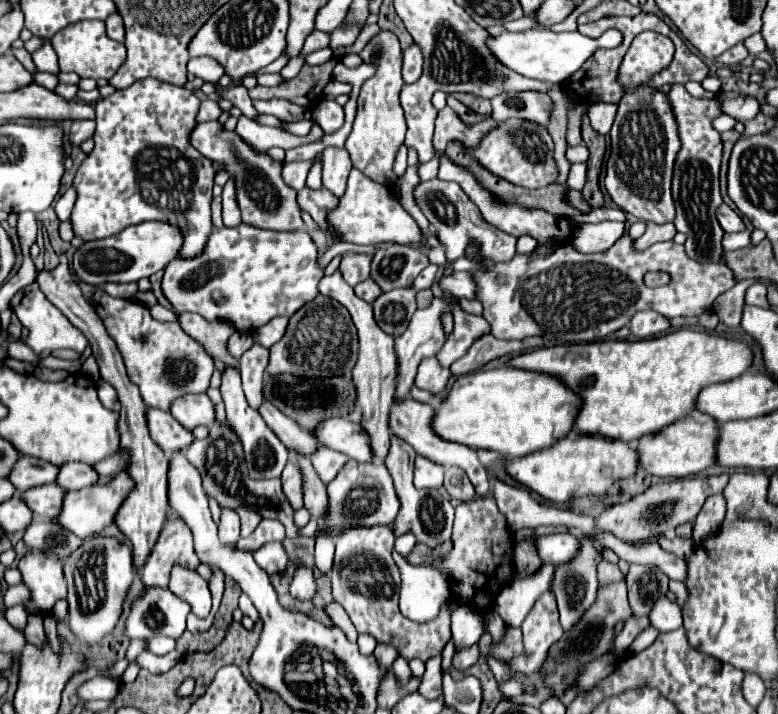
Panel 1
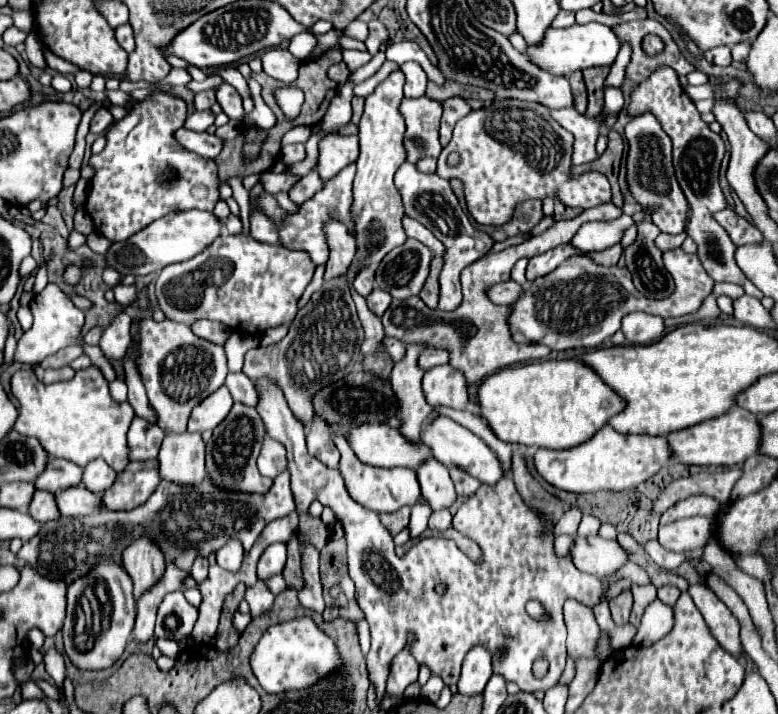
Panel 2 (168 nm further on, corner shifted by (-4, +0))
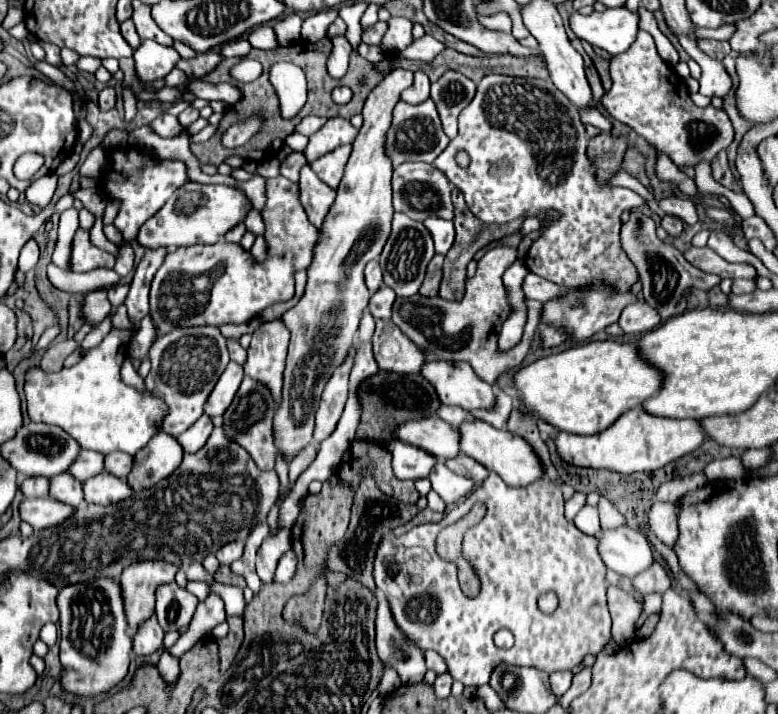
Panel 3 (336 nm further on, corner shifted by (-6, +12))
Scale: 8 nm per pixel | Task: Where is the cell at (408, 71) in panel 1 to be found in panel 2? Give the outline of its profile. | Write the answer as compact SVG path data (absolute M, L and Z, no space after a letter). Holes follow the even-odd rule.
M405 62L401 66L403 74L407 76L407 84L405 84L405 96L407 98L419 98L425 94L425 84L427 84L427 76L423 72L423 68L417 62Z

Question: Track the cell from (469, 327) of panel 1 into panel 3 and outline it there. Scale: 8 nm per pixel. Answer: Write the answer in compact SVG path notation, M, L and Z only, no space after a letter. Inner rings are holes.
M377 320L373 334L373 354L381 370L413 374L425 364L423 350L413 344L391 320Z

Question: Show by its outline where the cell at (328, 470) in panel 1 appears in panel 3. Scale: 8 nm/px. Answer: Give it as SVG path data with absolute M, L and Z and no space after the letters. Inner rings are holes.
M353 350L349 352L345 364L341 364L341 368L337 368L337 372L333 372L333 376L329 378L323 396L321 396L321 404L315 416L315 432L313 432L313 442L321 444L325 438L329 438L343 414L345 402L347 402L347 394L349 394L349 372L351 372L351 364L353 364Z

